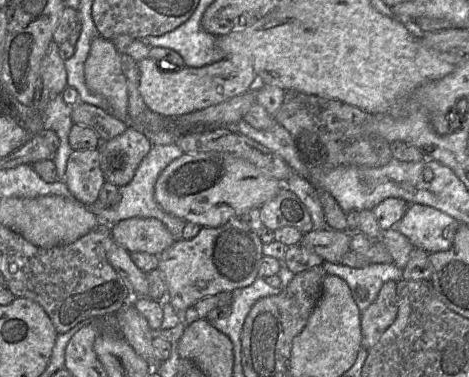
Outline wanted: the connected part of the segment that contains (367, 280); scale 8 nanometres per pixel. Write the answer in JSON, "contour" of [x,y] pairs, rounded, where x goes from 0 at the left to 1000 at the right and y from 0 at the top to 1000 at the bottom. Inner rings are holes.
{"contour":[[[691,692],[689,708],[699,729],[723,732],[740,748],[770,833],[800,798],[821,748],[849,751],[859,740],[859,711],[838,698],[787,700],[774,711],[753,711]],[[765,761],[783,767],[785,780],[778,790],[770,790],[763,780]]]}

